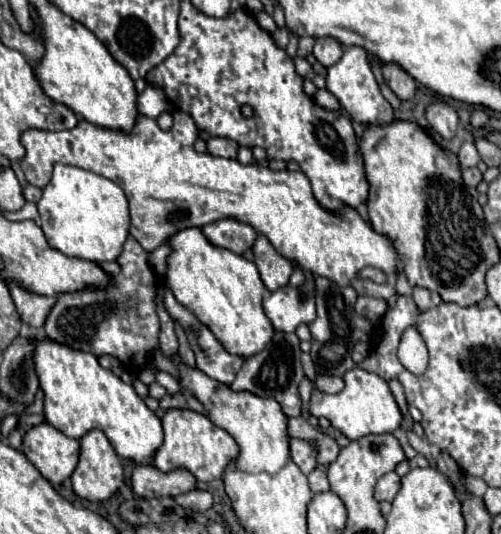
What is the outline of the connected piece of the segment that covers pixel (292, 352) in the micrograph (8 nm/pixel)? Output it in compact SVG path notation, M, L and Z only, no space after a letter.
M275 331L269 345L263 351L251 355L243 363L243 367L239 369L239 373L237 373L235 381L231 383L231 387L235 391L253 391L255 395L277 399L287 417L299 417L301 415L301 397L299 397L297 385L301 383L303 377L305 377L305 373L301 369L299 337L295 333Z

